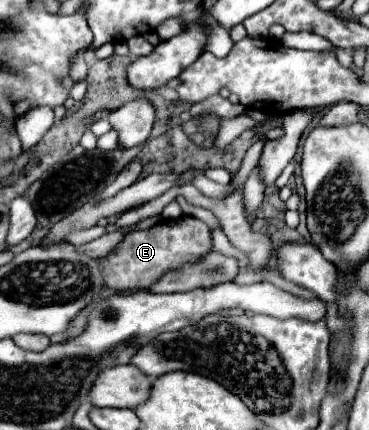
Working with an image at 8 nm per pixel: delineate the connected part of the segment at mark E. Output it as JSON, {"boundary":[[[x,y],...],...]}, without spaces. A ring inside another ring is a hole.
{"boundary":[[[184,216],[184,230],[180,224],[156,224],[150,230],[128,232],[122,238],[122,242],[116,244],[116,248],[108,256],[102,256],[98,262],[108,288],[136,290],[136,288],[150,288],[168,270],[182,268],[186,262],[196,262],[210,250],[212,250],[210,228],[194,216]]]}

